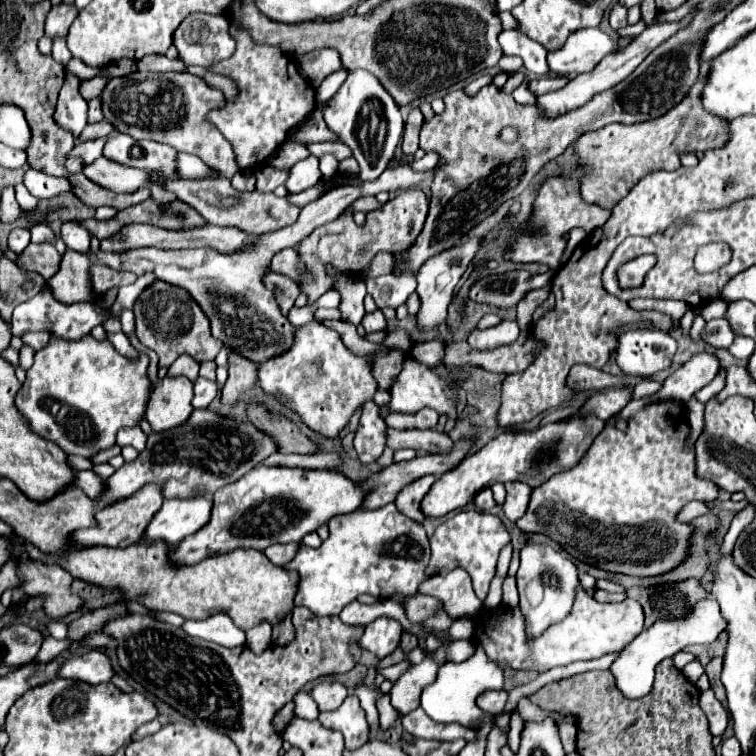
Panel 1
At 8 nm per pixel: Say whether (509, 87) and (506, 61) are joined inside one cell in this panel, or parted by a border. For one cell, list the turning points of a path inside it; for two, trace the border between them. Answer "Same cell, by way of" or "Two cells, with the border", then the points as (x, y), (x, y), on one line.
Two cells, with the border (510, 74), (515, 73), (524, 68)

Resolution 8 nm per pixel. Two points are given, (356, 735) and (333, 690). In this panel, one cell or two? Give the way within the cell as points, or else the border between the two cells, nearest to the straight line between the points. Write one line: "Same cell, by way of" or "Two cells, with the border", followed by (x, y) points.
Two cells, with the border (320, 712), (334, 711), (335, 709), (338, 709), (343, 704), (343, 701), (345, 701), (345, 699), (351, 693)

